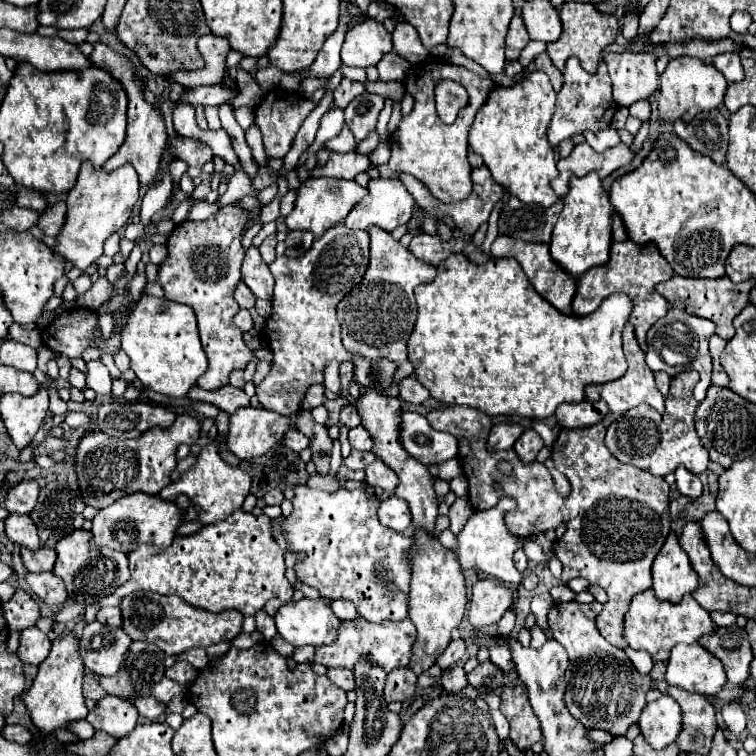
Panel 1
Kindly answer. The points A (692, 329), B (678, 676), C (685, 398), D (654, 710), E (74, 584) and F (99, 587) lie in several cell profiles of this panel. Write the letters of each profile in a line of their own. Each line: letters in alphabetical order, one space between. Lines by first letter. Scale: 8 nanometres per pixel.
A
B
C
D
E F

